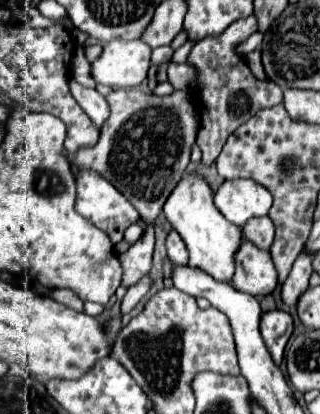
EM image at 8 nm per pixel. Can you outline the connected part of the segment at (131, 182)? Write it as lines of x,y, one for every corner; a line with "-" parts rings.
114,90
106,100
112,112
102,126
98,144
78,150
76,154
64,154
72,166
96,170
106,180
110,180
140,212
140,218
146,224
140,240
120,254
120,264
124,268
120,286
130,288
144,274
148,274
152,266
154,222
162,212
168,194
174,190
190,162
190,146
196,140
200,118
192,94
184,90
174,90
168,96
144,94
140,90

